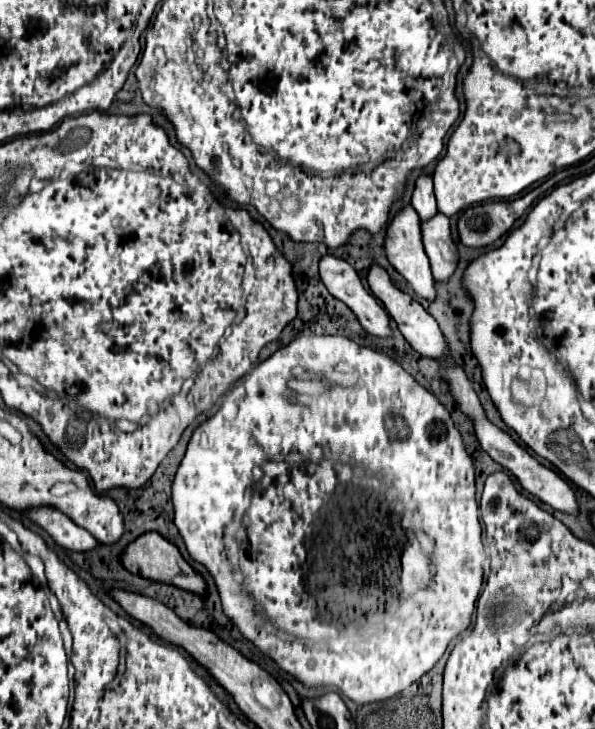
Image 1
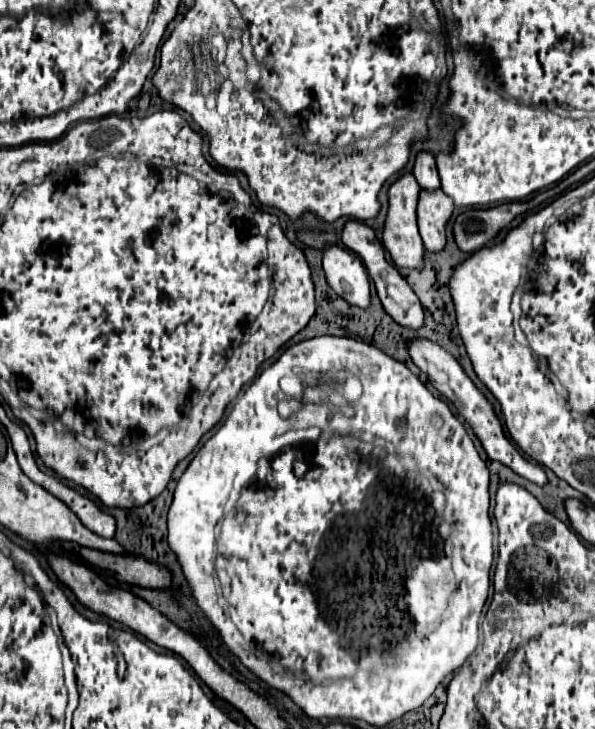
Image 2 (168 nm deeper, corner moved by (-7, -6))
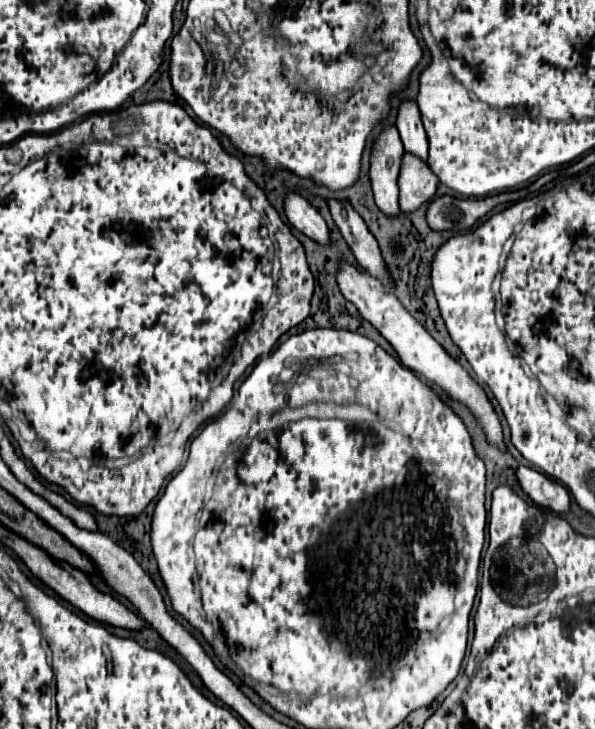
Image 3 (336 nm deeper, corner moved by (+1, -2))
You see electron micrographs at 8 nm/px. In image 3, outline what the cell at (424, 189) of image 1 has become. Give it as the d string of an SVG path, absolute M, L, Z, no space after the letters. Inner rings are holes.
M402 102L400 104L396 128L400 132L404 150L408 154L418 156L422 162L426 162L426 158L428 158L428 140L426 140L424 126L420 122L418 106L414 102Z

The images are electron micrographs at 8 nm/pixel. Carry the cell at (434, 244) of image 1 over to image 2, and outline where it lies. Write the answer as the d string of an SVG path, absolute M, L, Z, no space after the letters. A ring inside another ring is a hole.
M440 188L438 190L420 190L418 198L418 228L424 240L424 246L432 252L438 252L446 244L446 222L452 216L454 202Z

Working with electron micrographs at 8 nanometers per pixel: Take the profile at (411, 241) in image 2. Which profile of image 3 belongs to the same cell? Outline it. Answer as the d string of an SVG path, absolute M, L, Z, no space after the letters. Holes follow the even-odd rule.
M386 128L376 138L370 162L370 180L376 206L388 218L396 218L400 214L398 174L402 164L402 152L404 148L396 128Z

